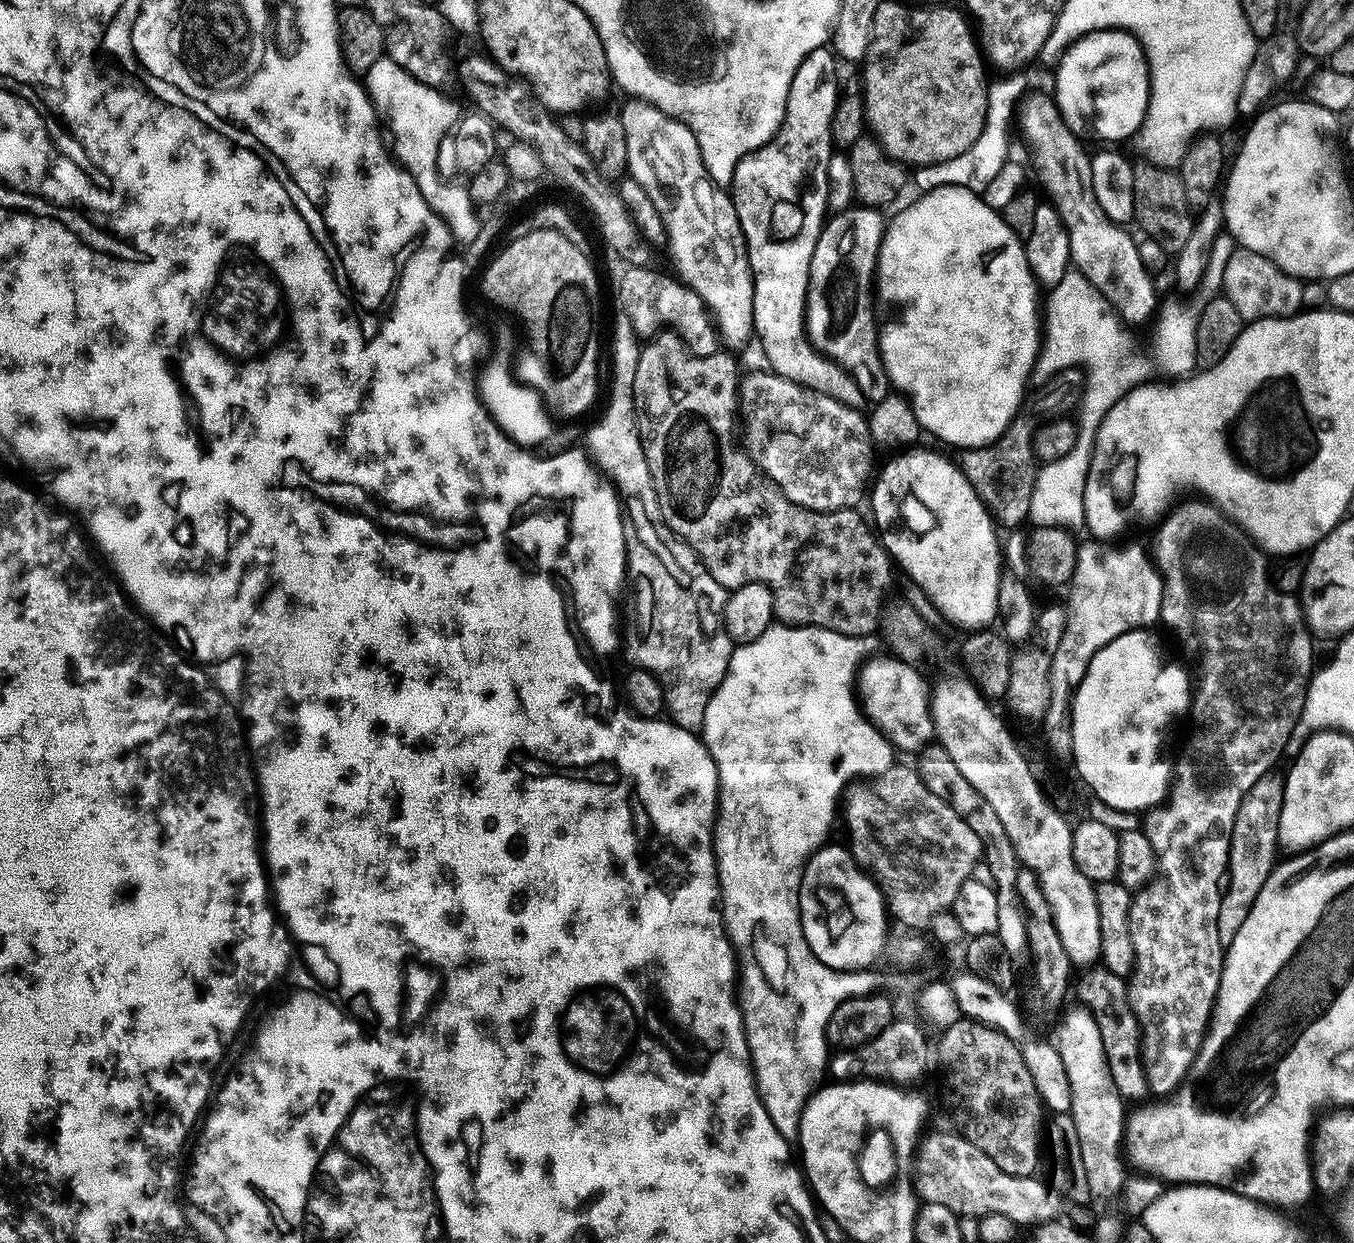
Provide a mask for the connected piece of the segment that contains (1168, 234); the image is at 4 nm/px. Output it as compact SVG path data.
M1140 162L1135 165L1133 176L1135 223L1140 223L1143 235L1147 239L1157 240L1167 252L1177 254L1186 246L1194 223L1194 212L1188 206L1186 190L1180 181L1179 171Z

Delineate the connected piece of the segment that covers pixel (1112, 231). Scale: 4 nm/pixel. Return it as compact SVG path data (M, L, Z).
M1029 91L1019 101L1018 124L1020 120L1020 128L1024 131L1024 140L1028 143L1029 150L1032 151L1032 164L1036 167L1036 176L1040 179L1041 186L1048 191L1047 199L1058 210L1058 214L1068 231L1070 254L1072 255L1071 263L1077 271L1083 273L1095 284L1096 288L1111 301L1114 308L1126 314L1127 312L1137 312L1140 316L1150 314L1152 316L1158 304L1158 301L1156 302L1156 288L1152 285L1153 277L1150 275L1148 268L1142 266L1137 241L1135 239L1132 241L1124 233L1126 232L1125 229L1121 225L1115 224L1103 212L1102 206L1099 205L1098 198L1095 197L1095 192L1089 180L1089 172L1092 166L1090 152L1087 152L1080 145L1083 144L1081 137L1072 132L1070 126L1066 126L1060 108L1056 105L1055 95L1051 91L1031 92Z

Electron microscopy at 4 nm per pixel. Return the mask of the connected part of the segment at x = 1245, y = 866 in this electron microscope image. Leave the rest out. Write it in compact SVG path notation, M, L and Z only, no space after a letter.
M1269 774L1258 778L1258 782L1250 786L1234 818L1234 830L1228 851L1226 887L1218 906L1218 938L1225 946L1234 938L1234 934L1238 934L1242 922L1246 922L1246 914L1250 914L1254 898L1258 898L1262 886L1266 886L1266 878L1270 878L1278 863L1278 818L1282 814L1284 801L1284 776L1276 775Z

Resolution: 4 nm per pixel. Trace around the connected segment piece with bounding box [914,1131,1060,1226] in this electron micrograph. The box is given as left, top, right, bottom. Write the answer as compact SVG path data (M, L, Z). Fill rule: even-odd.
M932 1132L920 1144L920 1173L914 1176L914 1191L923 1203L941 1204L946 1210L954 1210L957 1216L982 1217L986 1214L1006 1214L1017 1226L1034 1226L1046 1220L1057 1219L1056 1211L1060 1208L1060 1200L1054 1193L1048 1192L1048 1188L1042 1181L1036 1180L1035 1175L1015 1176L1006 1174L978 1146L971 1144L963 1136L952 1132Z

